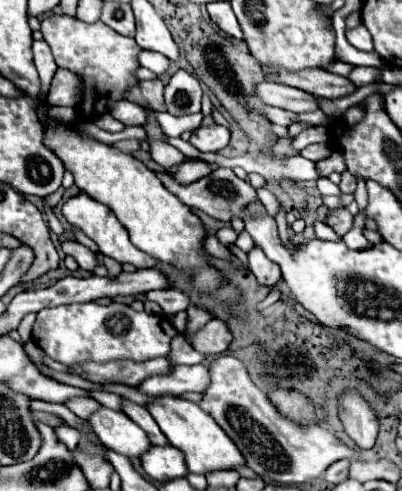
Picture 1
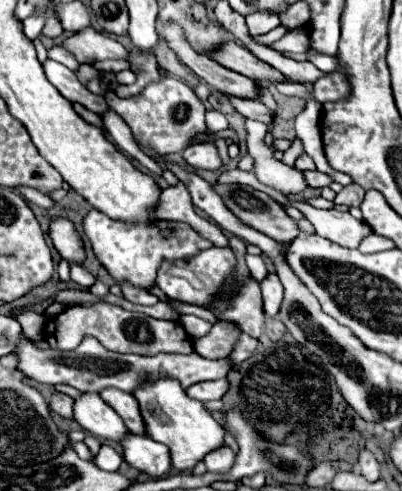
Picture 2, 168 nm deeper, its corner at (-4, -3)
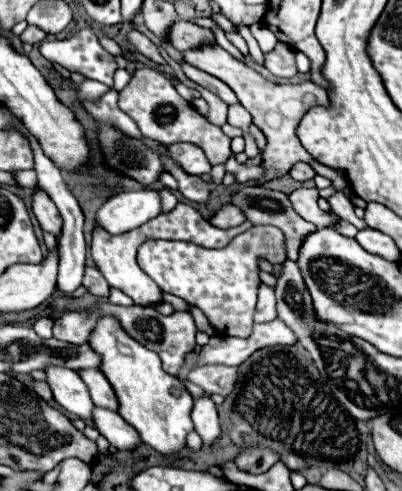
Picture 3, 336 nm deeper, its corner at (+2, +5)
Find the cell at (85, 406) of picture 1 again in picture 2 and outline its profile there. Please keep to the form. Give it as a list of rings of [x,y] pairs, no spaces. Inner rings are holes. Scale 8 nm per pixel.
[[[54,392],[52,400],[50,400],[50,408],[64,418],[74,418],[74,398],[70,398],[66,394]]]

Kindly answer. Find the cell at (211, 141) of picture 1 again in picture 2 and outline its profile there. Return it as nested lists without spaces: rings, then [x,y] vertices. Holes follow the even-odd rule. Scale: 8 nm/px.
[[[202,142],[192,144],[182,152],[184,160],[194,168],[206,168],[206,170],[218,170],[222,166],[220,152],[214,142]]]

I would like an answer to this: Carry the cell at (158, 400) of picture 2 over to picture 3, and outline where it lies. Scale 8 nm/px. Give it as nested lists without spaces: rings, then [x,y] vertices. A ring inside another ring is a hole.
[[[102,316],[90,334],[88,344],[100,356],[100,372],[108,378],[118,398],[118,414],[132,424],[142,442],[160,454],[176,452],[184,446],[186,434],[194,428],[190,420],[192,396],[182,380],[164,374],[160,356],[132,340],[114,316]]]

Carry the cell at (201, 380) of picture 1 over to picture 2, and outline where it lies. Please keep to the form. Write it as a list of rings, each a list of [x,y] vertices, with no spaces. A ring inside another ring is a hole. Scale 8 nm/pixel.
[[[222,378],[222,380],[210,380],[210,382],[198,382],[194,386],[190,386],[186,390],[186,394],[194,400],[200,400],[200,402],[208,402],[208,400],[218,400],[224,396],[224,392],[228,390],[228,382]]]

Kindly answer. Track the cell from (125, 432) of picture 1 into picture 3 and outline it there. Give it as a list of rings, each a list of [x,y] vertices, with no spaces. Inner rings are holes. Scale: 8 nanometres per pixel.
[[[48,366],[44,372],[54,400],[78,418],[92,420],[92,398],[80,376],[76,376],[76,372],[70,368],[58,366]]]

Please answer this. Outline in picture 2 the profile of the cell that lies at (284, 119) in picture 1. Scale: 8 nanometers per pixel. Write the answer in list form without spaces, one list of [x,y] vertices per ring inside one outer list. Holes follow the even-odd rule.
[[[230,96],[230,102],[232,102],[232,106],[234,106],[240,114],[244,114],[246,118],[260,120],[260,122],[264,122],[264,124],[272,124],[272,122],[274,122],[270,110],[268,110],[262,102],[258,102],[258,100],[244,100],[244,98],[234,98],[234,96]]]

